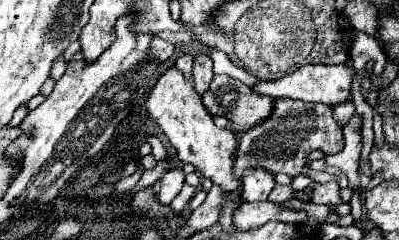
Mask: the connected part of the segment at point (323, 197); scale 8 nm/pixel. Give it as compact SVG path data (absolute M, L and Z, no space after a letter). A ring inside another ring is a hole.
M335 181L331 183L315 183L313 185L313 203L319 205L341 205L343 199L339 195L339 185Z

